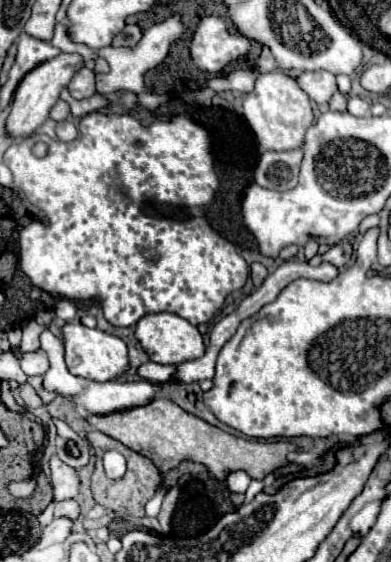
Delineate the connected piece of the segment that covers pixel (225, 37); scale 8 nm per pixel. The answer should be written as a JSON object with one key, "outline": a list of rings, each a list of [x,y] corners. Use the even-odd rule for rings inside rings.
{"outline":[[[227,17],[202,19],[190,43],[193,63],[209,74],[222,71],[229,63],[246,55],[248,49],[250,39],[237,33]]]}

